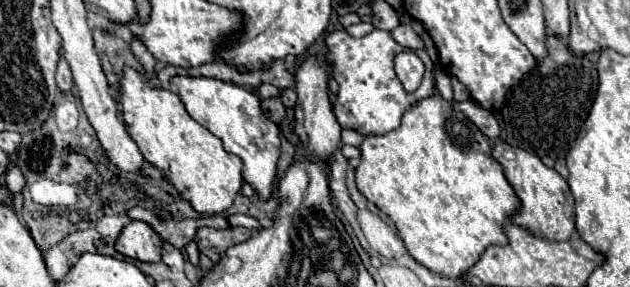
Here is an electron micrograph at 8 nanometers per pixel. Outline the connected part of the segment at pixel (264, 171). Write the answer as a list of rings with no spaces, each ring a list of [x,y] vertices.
[[[173,76],[171,84],[177,86],[177,94],[189,116],[203,124],[209,132],[213,132],[223,142],[227,152],[243,160],[243,178],[253,186],[259,198],[269,198],[273,178],[277,172],[279,130],[277,124],[267,120],[267,116],[261,112],[261,101],[278,97],[279,90],[271,84],[262,84],[257,95],[237,84],[205,76]]]

